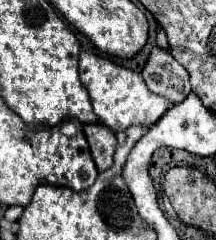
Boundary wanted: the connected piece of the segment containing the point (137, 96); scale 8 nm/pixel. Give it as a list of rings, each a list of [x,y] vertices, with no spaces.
[[[83,50],[79,56],[79,76],[89,92],[93,112],[113,132],[129,128],[131,124],[153,124],[171,106],[171,102],[165,100],[165,96],[159,96],[147,88],[139,72],[131,68],[123,68],[121,64],[89,50]]]

